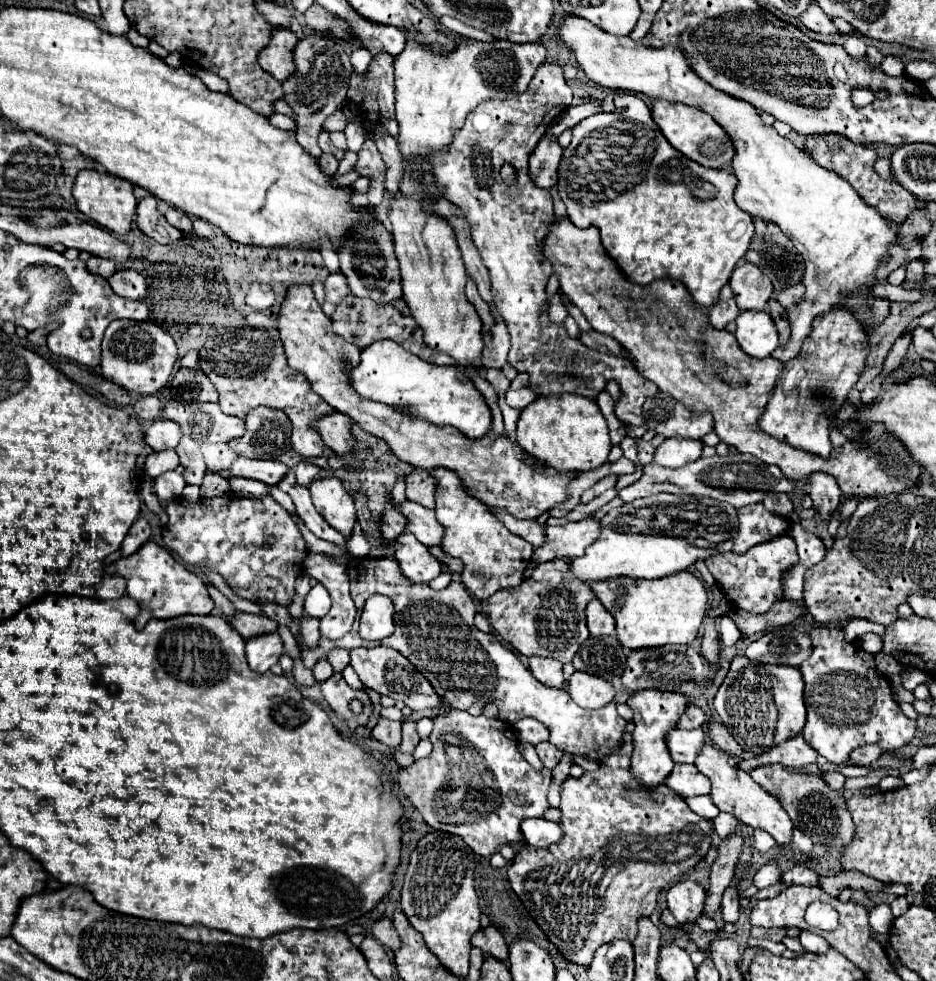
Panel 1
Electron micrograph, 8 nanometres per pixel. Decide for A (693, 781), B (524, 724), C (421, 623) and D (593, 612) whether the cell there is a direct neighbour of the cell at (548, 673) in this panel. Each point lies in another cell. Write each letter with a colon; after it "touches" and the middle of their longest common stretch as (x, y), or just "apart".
A: apart
B: apart
C: touches (543, 683)
D: apart

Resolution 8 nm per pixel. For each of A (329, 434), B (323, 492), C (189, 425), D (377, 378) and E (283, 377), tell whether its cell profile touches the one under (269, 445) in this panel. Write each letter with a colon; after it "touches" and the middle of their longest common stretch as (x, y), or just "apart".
A: apart
B: apart
C: touches (241, 435)
D: apart
E: touches (281, 412)

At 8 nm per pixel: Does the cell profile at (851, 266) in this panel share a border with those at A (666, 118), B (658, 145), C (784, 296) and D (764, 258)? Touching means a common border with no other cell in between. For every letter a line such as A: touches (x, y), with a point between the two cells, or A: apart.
A: touches (711, 116)
B: touches (734, 198)
C: touches (803, 297)
D: touches (789, 240)

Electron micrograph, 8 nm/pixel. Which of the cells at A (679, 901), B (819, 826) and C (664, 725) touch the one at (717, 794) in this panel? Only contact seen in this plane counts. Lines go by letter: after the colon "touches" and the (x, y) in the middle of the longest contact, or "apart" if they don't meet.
A: apart
B: touches (776, 795)
C: apart

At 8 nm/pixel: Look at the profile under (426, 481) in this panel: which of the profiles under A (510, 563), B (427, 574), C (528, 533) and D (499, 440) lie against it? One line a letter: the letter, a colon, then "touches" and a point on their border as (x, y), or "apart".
A: touches (433, 489)
B: apart
C: apart
D: touches (421, 468)

